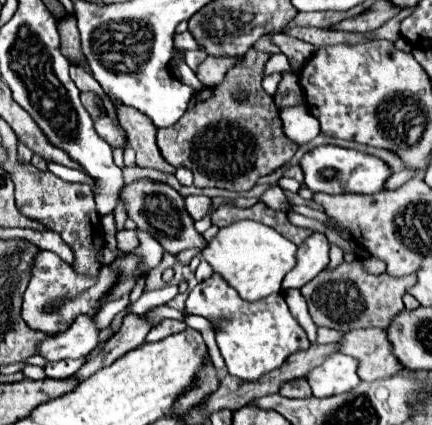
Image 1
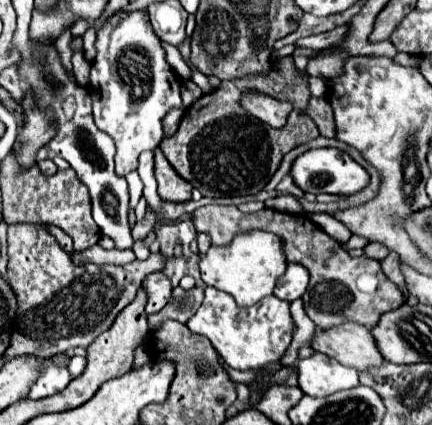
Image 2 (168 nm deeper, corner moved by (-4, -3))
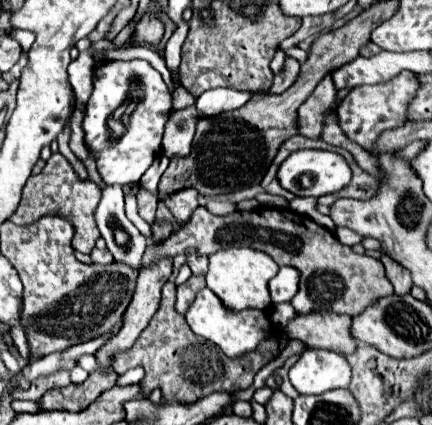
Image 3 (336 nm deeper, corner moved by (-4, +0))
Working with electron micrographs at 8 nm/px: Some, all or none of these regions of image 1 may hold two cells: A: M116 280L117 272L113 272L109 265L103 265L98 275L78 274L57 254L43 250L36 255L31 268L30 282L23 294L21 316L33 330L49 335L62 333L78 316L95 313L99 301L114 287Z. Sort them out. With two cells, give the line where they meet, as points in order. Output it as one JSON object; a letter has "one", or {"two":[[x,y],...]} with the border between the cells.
{"A":"one"}

